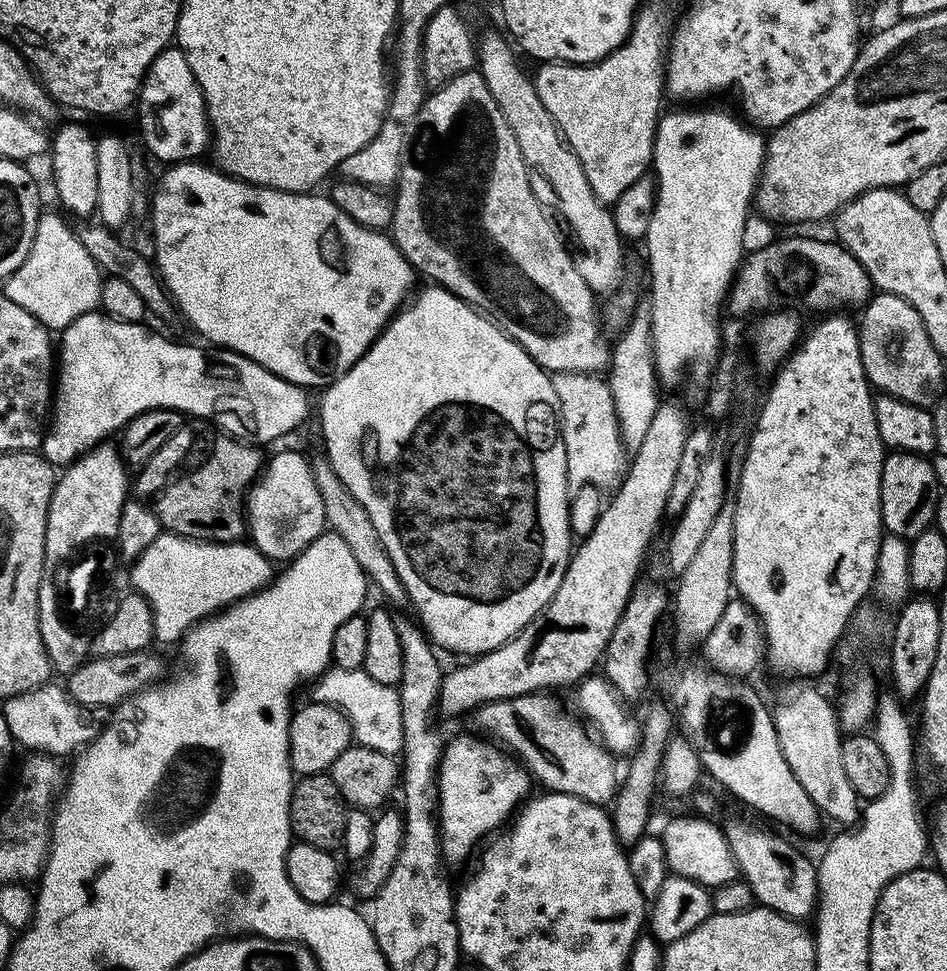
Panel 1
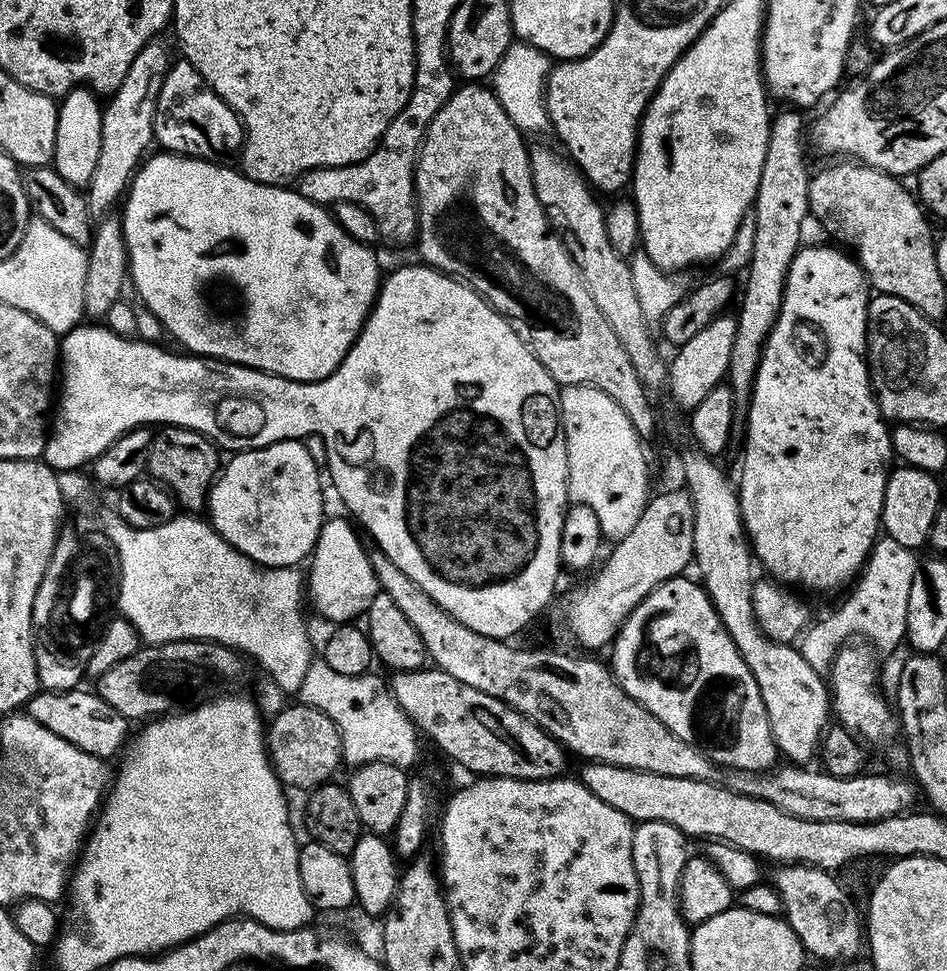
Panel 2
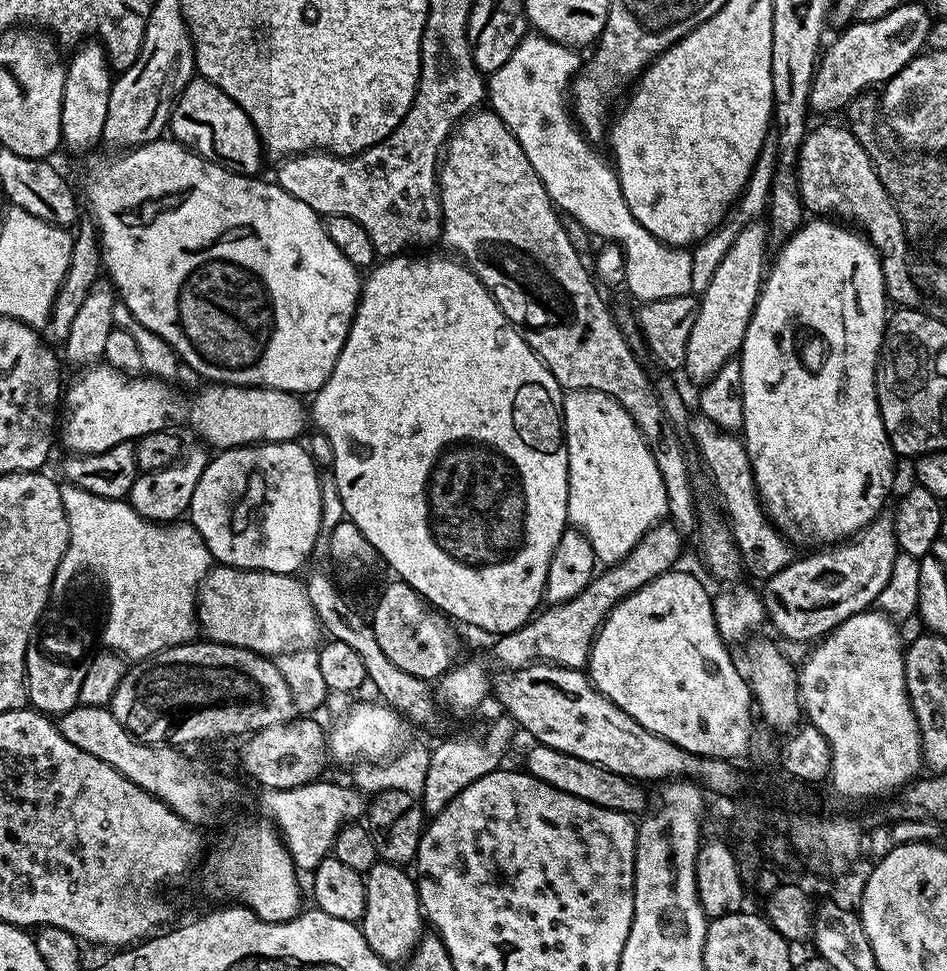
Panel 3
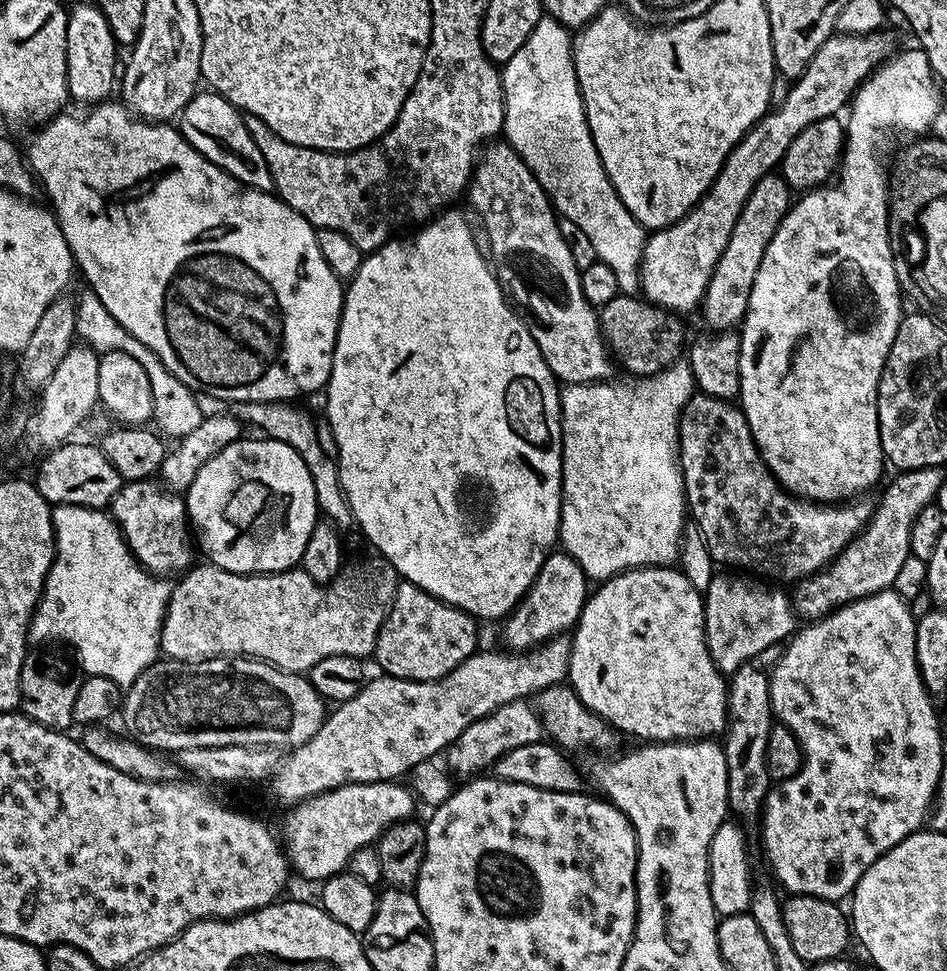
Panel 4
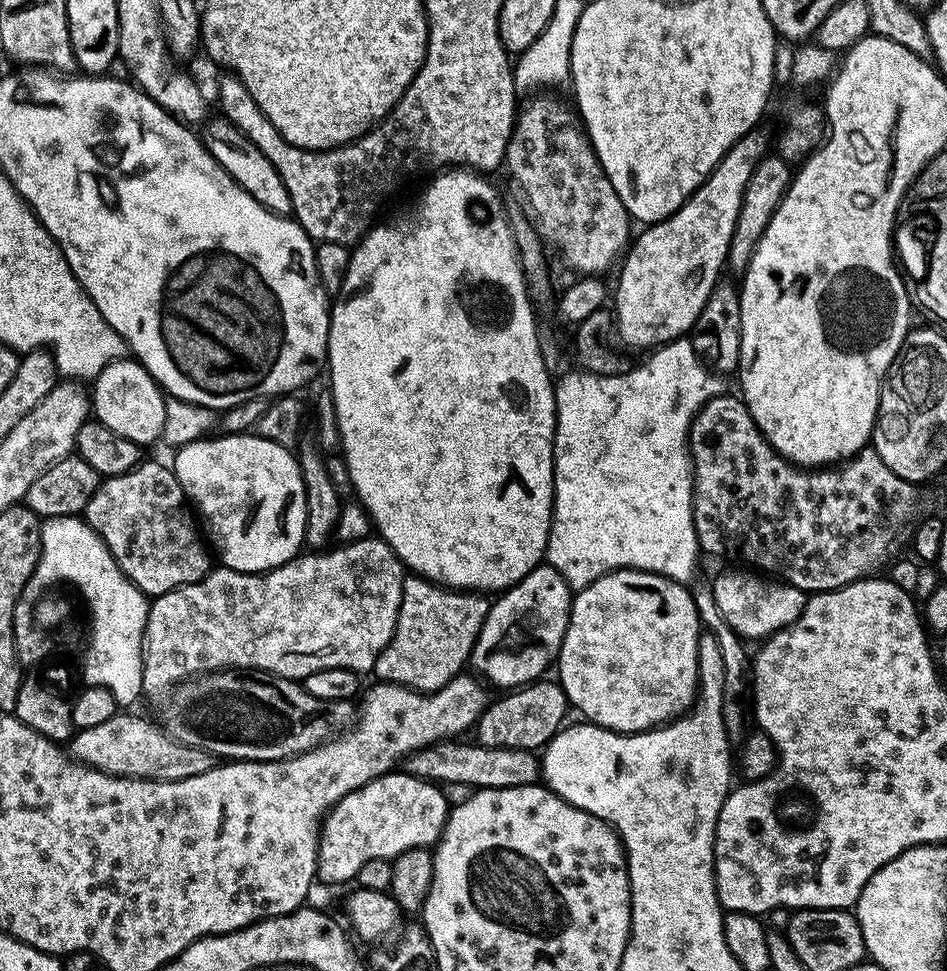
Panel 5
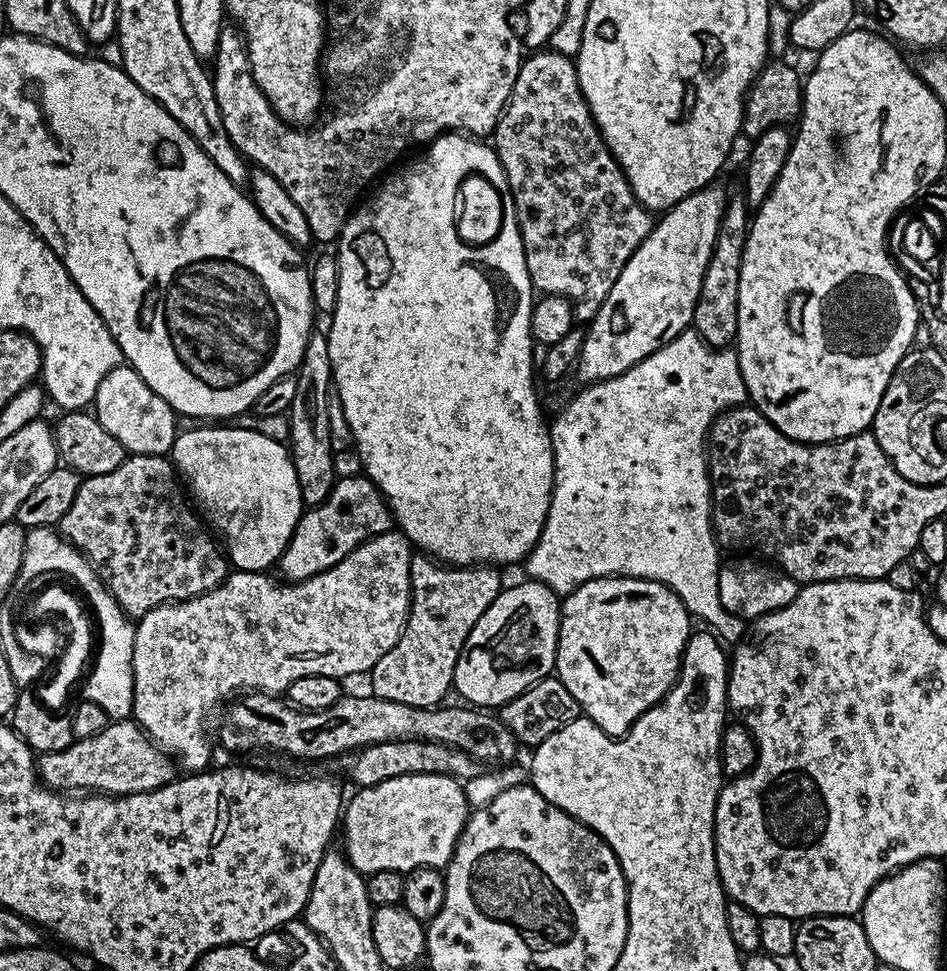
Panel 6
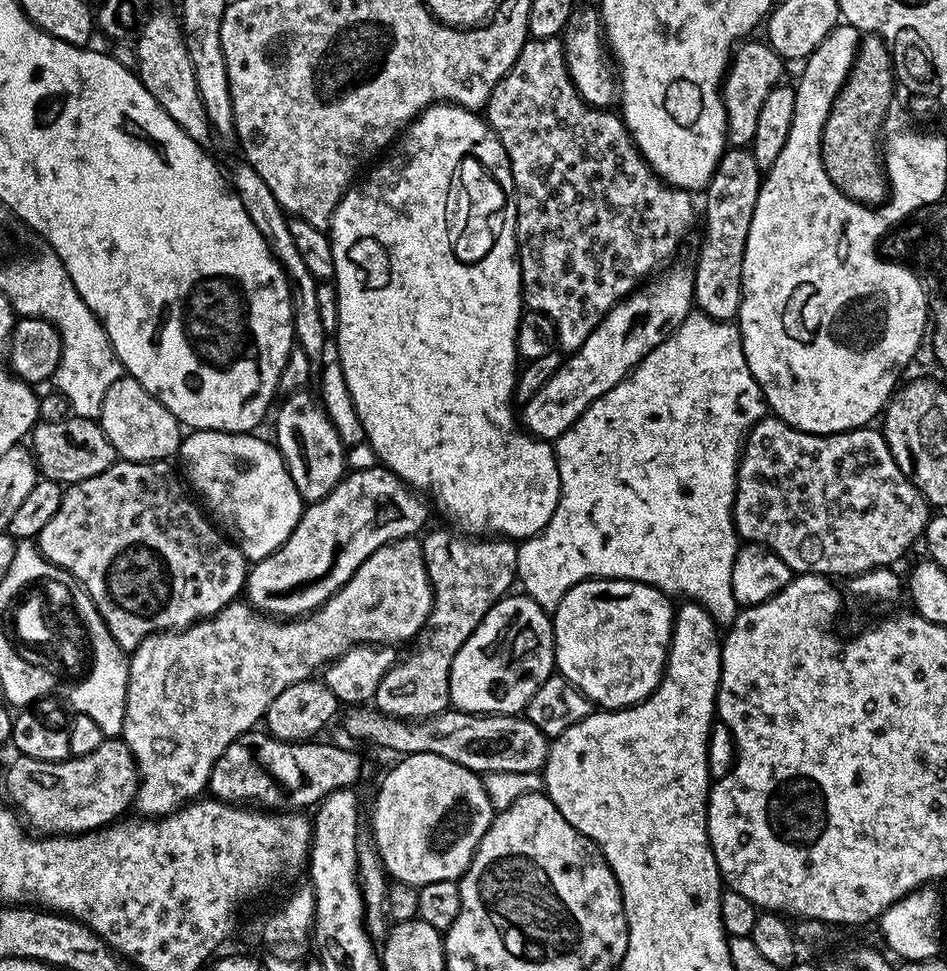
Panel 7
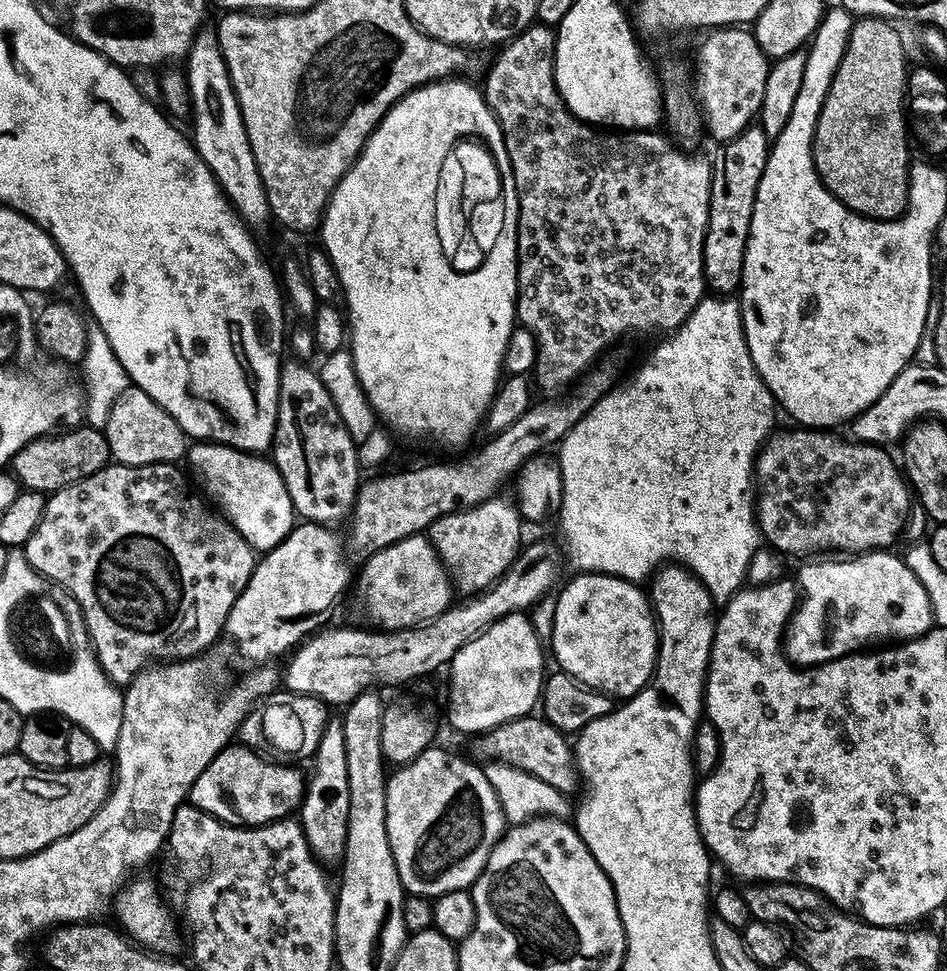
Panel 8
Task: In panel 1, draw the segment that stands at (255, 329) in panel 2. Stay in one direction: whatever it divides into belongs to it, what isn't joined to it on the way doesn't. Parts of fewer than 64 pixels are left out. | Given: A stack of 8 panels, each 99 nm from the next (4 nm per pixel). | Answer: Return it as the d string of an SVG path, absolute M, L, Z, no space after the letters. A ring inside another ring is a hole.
M185 162L173 164L160 180L156 193L152 196L152 240L156 243L154 263L164 287L168 289L177 313L188 319L188 324L200 336L209 340L209 345L220 350L237 352L270 370L283 380L299 384L305 390L323 390L342 374L346 374L366 354L366 350L379 338L384 327L392 317L403 309L409 299L408 291L412 288L414 269L408 259L398 250L391 235L375 232L366 226L358 226L354 218L342 214L338 206L327 195L305 194L279 188L260 188L256 184L247 184L245 180L235 180L215 167L200 164L204 162Z

